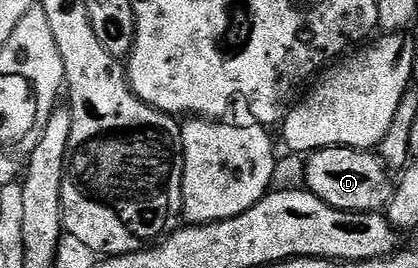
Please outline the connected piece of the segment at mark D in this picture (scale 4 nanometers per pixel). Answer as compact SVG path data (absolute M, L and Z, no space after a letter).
M327 146L324 150L308 153L306 158L307 166L305 162L301 170L302 181L306 189L325 204L338 210L373 214L382 211L391 201L393 178L380 161L378 153L344 146Z

